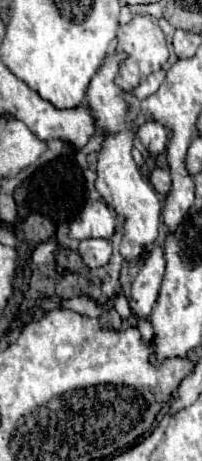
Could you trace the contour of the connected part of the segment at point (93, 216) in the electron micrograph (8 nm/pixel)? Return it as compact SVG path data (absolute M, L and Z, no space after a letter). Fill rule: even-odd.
M94 201L82 209L82 213L70 223L70 237L72 239L110 239L114 235L114 211L106 207L102 201Z

